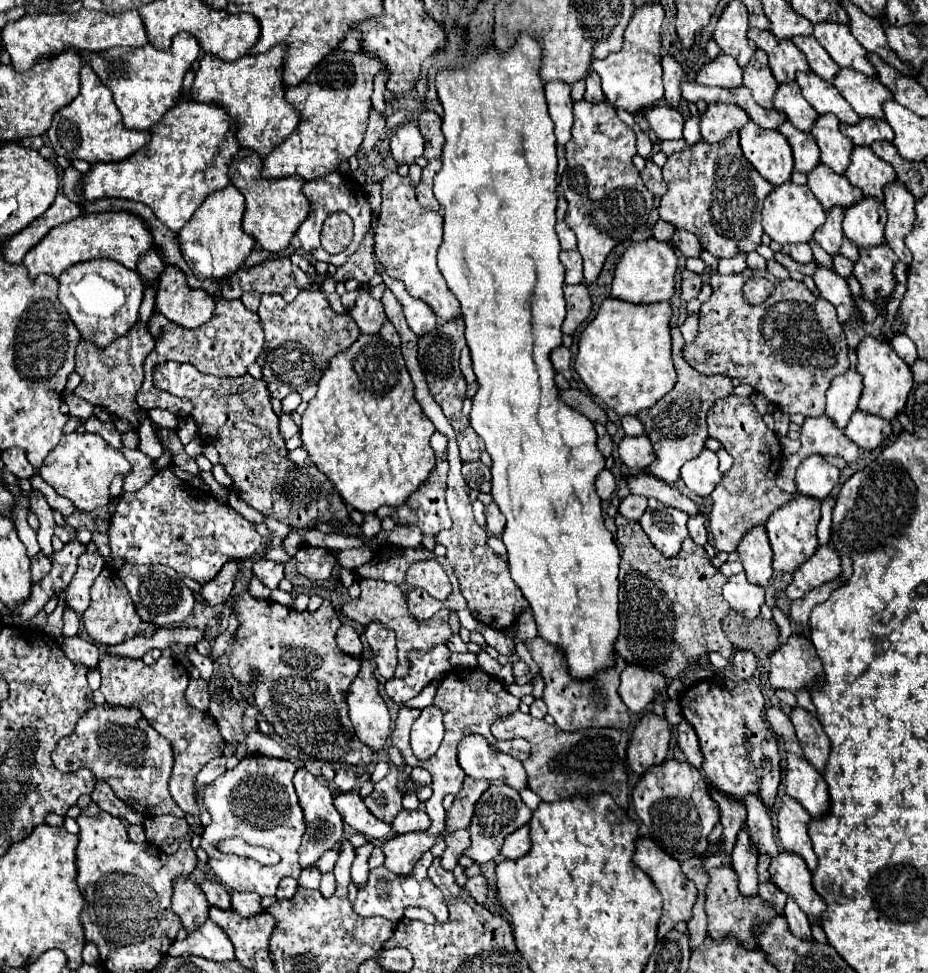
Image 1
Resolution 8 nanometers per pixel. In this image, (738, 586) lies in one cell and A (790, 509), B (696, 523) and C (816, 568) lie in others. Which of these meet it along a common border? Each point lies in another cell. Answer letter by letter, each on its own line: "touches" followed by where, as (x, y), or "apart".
A: apart
B: apart
C: apart

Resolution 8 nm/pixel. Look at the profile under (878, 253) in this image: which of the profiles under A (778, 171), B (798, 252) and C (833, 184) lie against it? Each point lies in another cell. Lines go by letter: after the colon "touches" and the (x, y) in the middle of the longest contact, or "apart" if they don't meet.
A: apart
B: apart
C: apart

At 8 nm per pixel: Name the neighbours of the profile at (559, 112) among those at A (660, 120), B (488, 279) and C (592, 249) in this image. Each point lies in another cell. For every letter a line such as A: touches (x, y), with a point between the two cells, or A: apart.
A: apart
B: touches (548, 113)
C: touches (572, 124)

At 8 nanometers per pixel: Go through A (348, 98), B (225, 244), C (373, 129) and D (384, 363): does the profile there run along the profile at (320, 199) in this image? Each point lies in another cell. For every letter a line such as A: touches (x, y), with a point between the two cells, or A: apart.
A: touches (321, 176)
B: apart
C: apart
D: apart

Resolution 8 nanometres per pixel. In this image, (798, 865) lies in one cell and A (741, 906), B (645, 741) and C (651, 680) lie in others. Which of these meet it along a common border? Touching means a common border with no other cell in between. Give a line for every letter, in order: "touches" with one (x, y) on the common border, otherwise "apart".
A: apart
B: apart
C: apart

